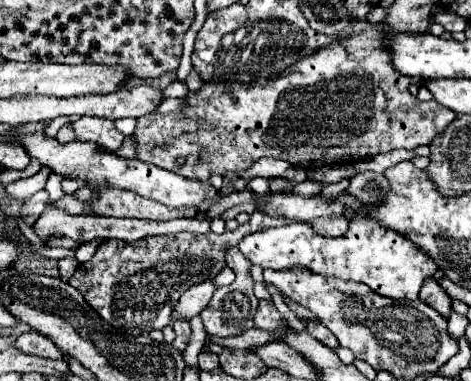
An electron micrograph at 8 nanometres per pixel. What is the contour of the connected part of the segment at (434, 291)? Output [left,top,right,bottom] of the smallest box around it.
[420,276,452,316]

